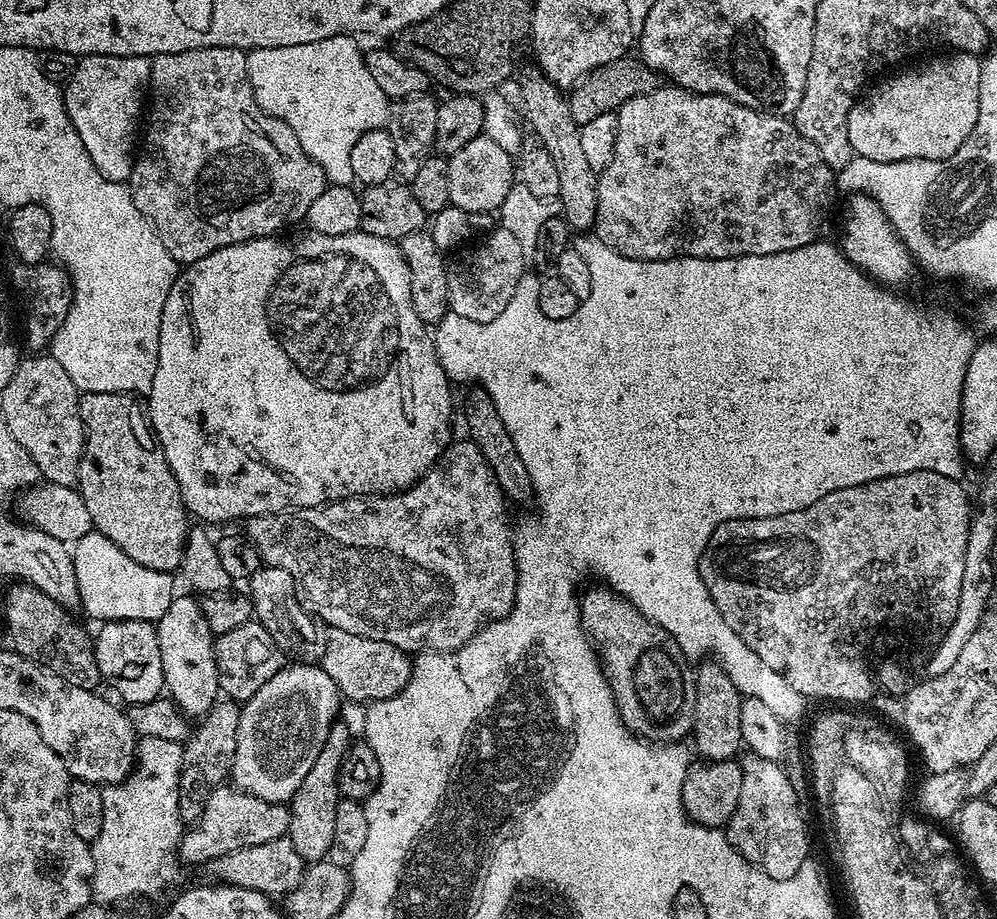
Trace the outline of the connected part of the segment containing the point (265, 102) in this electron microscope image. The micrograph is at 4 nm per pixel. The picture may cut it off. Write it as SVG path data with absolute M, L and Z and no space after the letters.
M351 35L331 36L318 42L306 42L302 46L278 46L277 48L253 48L247 53L248 77L258 106L271 116L284 120L290 130L302 142L302 150L324 172L328 184L353 183L350 166L351 150L364 132L383 129L388 122L390 99L378 90L378 82L370 78L366 70L362 48Z

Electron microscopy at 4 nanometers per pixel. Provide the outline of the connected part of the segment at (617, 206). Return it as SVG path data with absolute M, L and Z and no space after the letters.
M661 86L655 88L650 94L630 98L618 109L614 119L616 141L612 143L610 155L607 157L608 165L605 166L604 172L602 168L596 182L598 210L594 234L615 252L635 260L675 260L682 256L725 260L735 256L761 256L778 254L786 250L798 250L821 239L820 231L823 230L824 223L832 212L832 203L836 200L838 180L834 175L834 169L826 166L818 146L814 146L814 142L807 140L791 119L747 108L725 96L710 96L707 92L689 92L686 88L675 86Z

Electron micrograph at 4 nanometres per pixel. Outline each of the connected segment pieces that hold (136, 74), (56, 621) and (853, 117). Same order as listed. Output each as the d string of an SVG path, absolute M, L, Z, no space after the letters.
M81 56L72 76L63 85L64 105L73 126L86 146L86 154L108 180L127 181L138 155L138 133L142 128L142 113L146 108L146 93L152 78L152 61L146 56Z
M16 582L12 589L4 598L4 624L8 627L8 636L12 639L11 647L20 656L32 660L35 664L40 664L43 668L56 676L62 677L66 682L70 682L70 686L78 686L79 688L99 689L102 684L102 677L98 670L98 662L96 661L96 650L94 647L93 637L88 636L88 632L75 620L73 613L69 609L61 607L58 602L54 602L54 598L50 598L46 594L42 594L42 590L38 590L33 584Z
M958 51L951 55L908 68L857 99L848 115L848 137L855 155L883 164L899 160L943 162L960 151L978 122L981 57Z

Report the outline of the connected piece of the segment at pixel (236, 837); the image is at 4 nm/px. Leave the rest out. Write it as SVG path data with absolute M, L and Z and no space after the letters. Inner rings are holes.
M221 786L210 794L206 810L198 826L192 826L181 835L178 856L188 864L211 865L212 861L246 846L259 846L261 842L274 842L274 838L288 835L290 812L284 804L271 804L241 792L232 786Z

